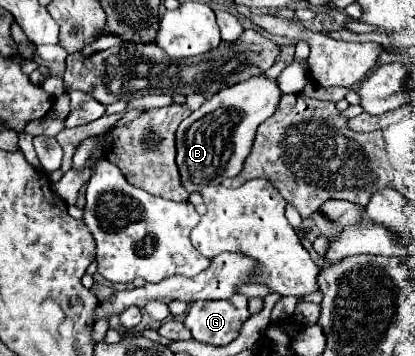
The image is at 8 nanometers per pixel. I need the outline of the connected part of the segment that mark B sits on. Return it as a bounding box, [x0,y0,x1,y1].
[176,75,282,193]

